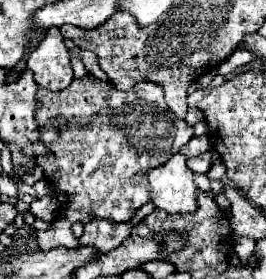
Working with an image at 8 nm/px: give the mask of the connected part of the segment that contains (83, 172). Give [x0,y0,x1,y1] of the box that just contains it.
[34,75,194,249]

